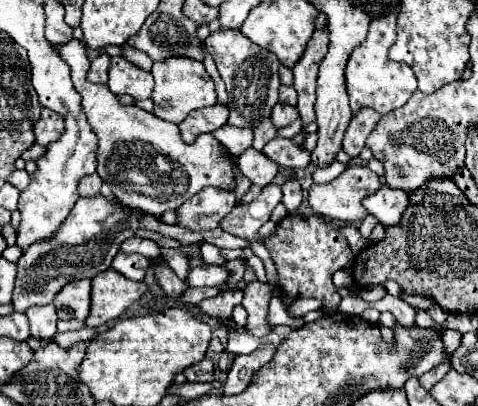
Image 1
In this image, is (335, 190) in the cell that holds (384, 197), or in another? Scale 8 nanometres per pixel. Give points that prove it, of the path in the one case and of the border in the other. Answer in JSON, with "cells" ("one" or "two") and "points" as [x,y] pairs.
{"cells":"two","points":[[369,214],[368,210],[362,205],[362,201],[376,193],[382,183]]}

